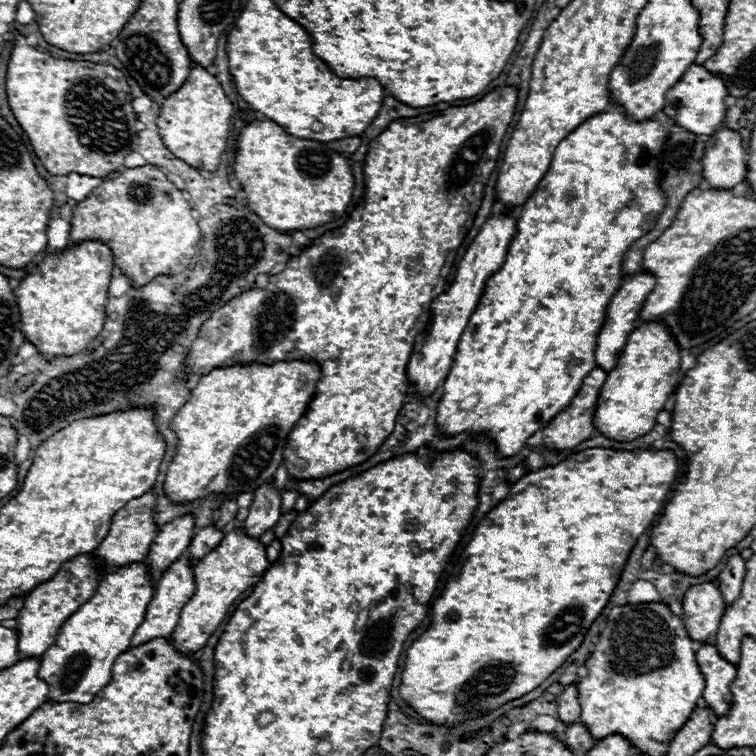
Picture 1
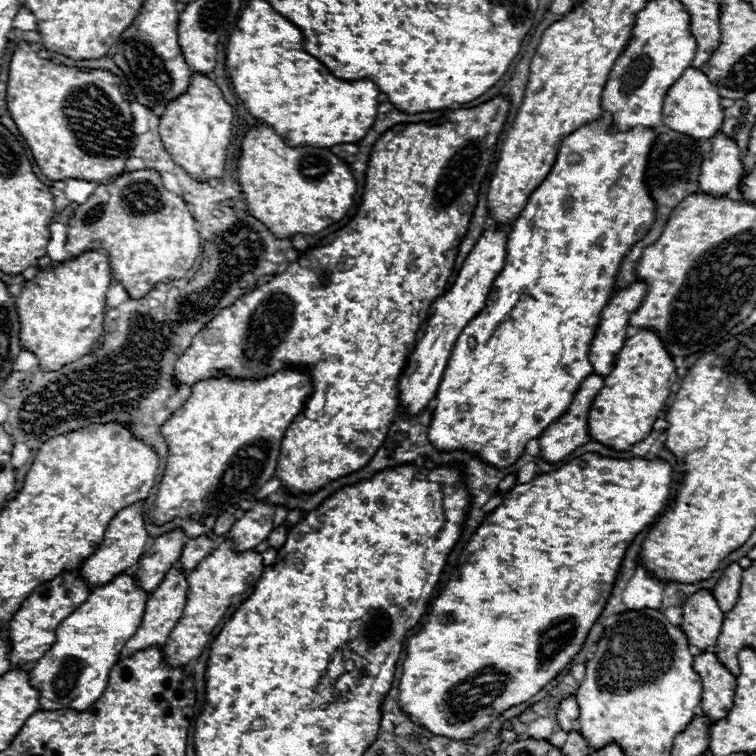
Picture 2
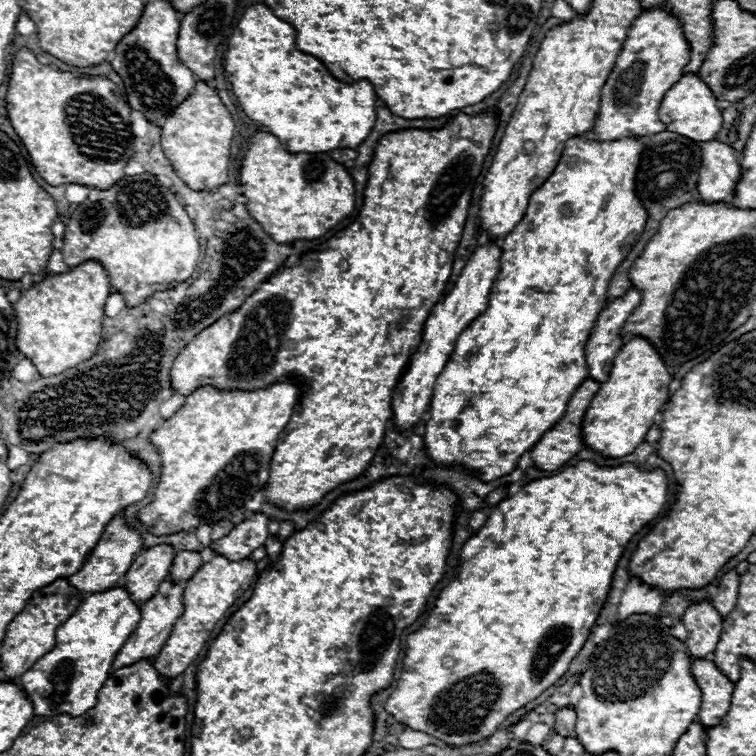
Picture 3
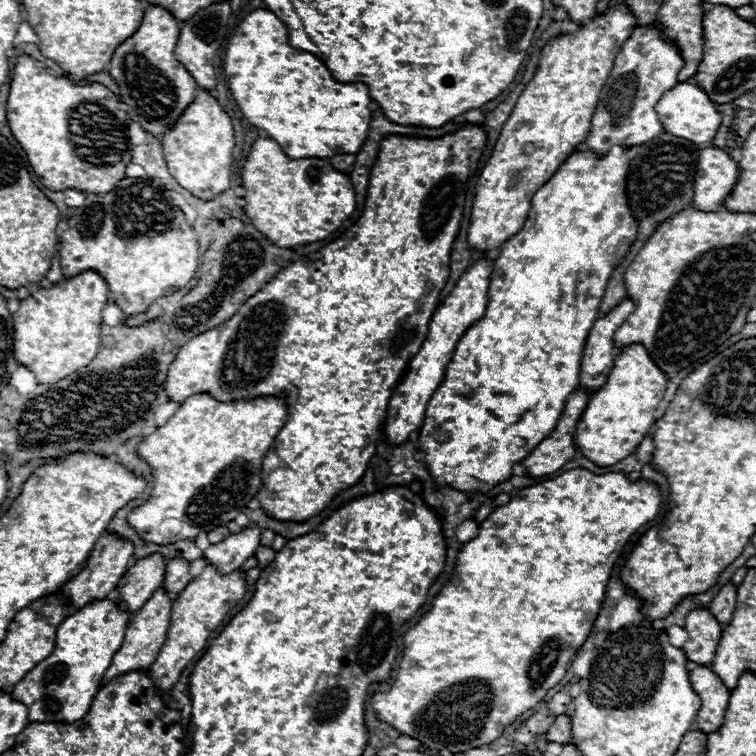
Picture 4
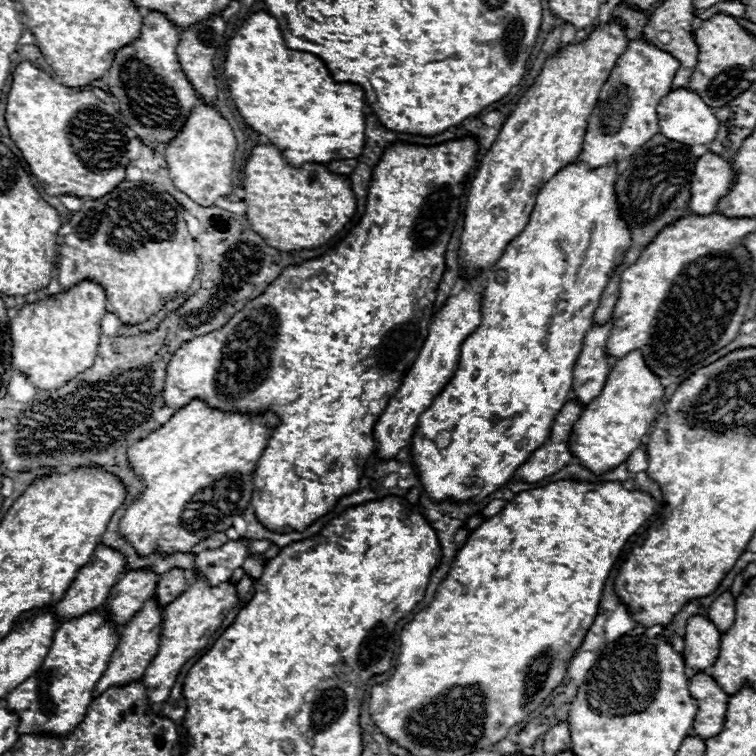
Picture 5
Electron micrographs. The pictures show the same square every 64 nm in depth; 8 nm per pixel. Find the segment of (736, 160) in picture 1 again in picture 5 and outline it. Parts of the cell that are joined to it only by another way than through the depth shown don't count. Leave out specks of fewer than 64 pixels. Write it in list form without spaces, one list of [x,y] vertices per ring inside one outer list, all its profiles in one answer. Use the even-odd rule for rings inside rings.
[[[704,154],[696,160],[694,166],[694,176],[692,176],[692,190],[690,190],[690,202],[688,202],[688,210],[692,214],[714,214],[716,210],[716,202],[730,190],[730,182],[734,178],[734,170],[730,166],[728,160],[724,158],[716,158],[716,154]]]

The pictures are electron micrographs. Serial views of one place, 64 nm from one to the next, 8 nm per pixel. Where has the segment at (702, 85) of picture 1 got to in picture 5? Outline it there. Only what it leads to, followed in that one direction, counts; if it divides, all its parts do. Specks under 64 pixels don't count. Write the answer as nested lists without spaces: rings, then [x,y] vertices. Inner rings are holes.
[[[674,90],[660,102],[660,134],[686,146],[710,144],[718,132],[718,118],[696,92]]]

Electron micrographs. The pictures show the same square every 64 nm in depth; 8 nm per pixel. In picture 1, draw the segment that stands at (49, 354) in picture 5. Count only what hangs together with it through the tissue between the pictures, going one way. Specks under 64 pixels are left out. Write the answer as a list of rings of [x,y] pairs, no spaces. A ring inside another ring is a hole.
[[[82,242],[80,246],[44,258],[36,266],[36,272],[26,276],[14,290],[26,342],[32,342],[48,360],[86,350],[104,324],[112,268],[112,252],[102,242]]]

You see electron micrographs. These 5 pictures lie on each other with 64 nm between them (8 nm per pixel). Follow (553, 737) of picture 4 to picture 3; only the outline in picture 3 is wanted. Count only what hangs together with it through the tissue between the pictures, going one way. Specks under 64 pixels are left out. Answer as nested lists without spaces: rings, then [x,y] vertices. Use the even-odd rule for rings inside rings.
[[[562,708],[556,712],[556,724],[554,724],[554,730],[556,734],[568,738],[568,736],[574,736],[574,722],[576,722],[576,714],[574,710],[570,708]]]

